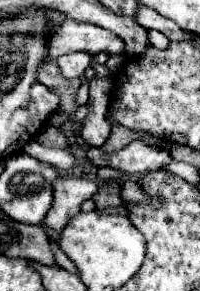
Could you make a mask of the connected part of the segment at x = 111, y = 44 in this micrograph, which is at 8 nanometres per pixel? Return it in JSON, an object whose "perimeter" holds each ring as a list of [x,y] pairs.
{"perimeter":[[[65,19],[65,23],[51,35],[49,59],[57,59],[59,55],[73,51],[89,51],[91,55],[103,51],[107,55],[125,57],[125,43],[107,29],[75,19]]]}

